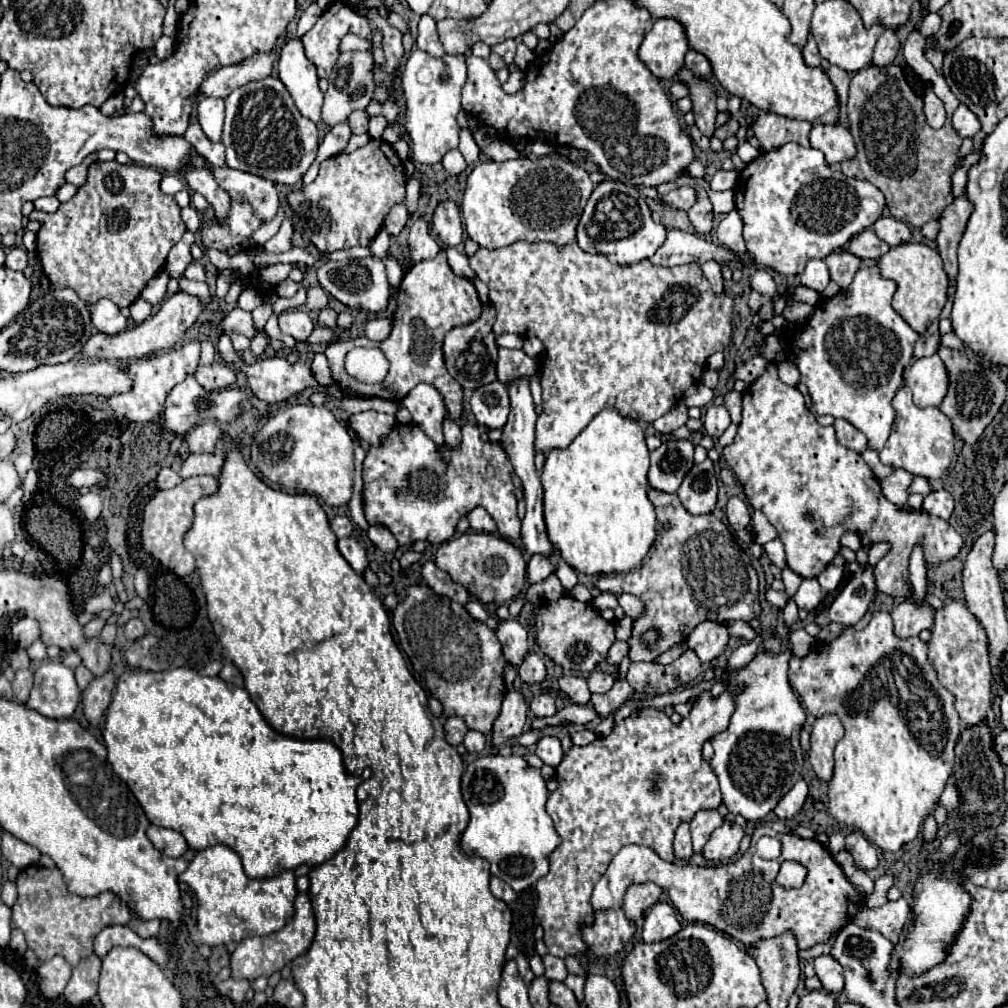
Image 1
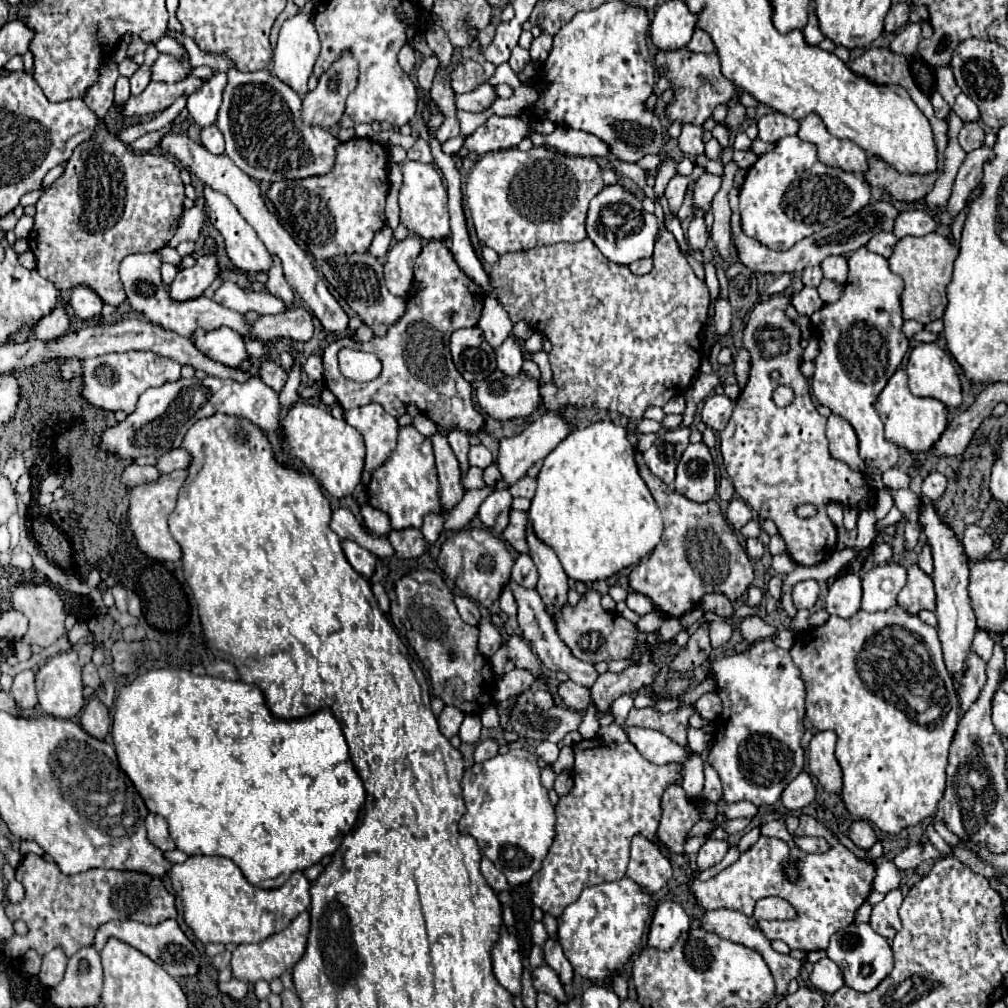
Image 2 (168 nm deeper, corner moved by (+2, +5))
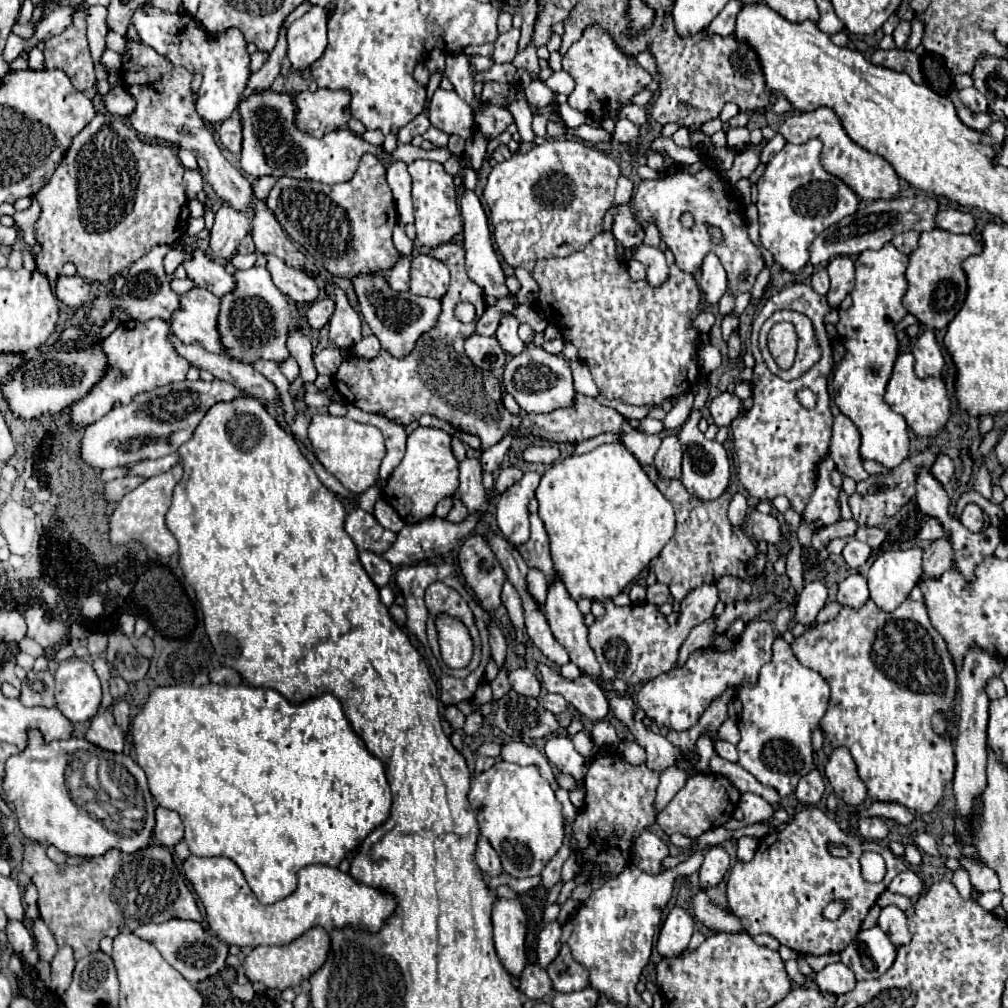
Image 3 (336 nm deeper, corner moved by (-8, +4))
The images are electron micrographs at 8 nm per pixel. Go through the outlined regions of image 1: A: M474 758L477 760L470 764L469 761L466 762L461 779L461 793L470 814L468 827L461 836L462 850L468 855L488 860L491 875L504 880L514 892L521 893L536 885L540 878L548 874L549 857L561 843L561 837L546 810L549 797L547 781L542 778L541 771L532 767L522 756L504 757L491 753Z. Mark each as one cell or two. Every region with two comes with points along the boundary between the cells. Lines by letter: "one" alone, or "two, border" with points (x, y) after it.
A: one

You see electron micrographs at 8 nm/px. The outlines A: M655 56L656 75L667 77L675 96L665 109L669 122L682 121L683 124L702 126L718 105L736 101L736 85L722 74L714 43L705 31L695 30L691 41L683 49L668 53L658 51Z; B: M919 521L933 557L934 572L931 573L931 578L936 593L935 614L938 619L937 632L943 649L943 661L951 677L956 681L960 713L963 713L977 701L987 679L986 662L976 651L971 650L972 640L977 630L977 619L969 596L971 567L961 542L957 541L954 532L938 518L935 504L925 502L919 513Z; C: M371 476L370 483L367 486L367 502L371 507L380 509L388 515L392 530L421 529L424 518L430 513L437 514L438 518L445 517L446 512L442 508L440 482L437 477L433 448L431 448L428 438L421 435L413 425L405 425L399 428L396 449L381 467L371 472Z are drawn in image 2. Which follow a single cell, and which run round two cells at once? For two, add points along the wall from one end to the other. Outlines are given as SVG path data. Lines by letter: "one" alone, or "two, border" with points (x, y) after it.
A: two, border (685, 48), (691, 52), (714, 52)
B: two, border (970, 649), (965, 657), (965, 669), (956, 680)
C: one

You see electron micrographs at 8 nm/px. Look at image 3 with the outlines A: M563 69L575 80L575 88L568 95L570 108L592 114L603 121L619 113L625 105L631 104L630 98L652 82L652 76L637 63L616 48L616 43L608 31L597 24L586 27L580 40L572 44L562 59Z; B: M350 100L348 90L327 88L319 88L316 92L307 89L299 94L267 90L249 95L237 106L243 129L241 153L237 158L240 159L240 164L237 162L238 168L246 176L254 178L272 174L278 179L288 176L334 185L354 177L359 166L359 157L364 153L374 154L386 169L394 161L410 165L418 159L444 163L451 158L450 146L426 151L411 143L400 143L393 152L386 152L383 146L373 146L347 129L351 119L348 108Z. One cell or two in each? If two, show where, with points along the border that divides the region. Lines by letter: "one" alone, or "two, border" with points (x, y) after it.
A: one
B: two, border (293, 93), (294, 122), (301, 130), (322, 137), (333, 129), (346, 129)

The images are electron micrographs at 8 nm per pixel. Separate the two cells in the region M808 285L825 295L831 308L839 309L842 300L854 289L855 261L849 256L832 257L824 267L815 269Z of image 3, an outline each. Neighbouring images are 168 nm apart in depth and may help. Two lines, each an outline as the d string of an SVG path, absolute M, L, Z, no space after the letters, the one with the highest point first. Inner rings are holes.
M849 256L832 257L824 266L830 279L830 289L825 295L831 308L839 309L840 303L851 294L855 285L855 261Z
M824 267L816 268L811 278L809 278L808 285L812 287L816 293L826 295L830 289L830 279L827 270Z

